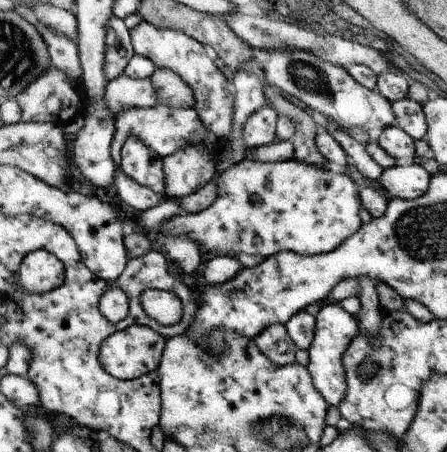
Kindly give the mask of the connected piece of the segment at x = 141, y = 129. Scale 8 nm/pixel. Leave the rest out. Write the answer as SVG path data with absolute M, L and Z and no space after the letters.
M158 103L149 108L128 108L116 116L116 133L113 137L112 156L117 164L121 163L122 146L131 136L135 136L150 151L162 159L204 140L207 149L212 150L214 161L218 161L217 153L220 153L218 143L224 143L202 123L201 116L193 107L186 109L171 108Z

